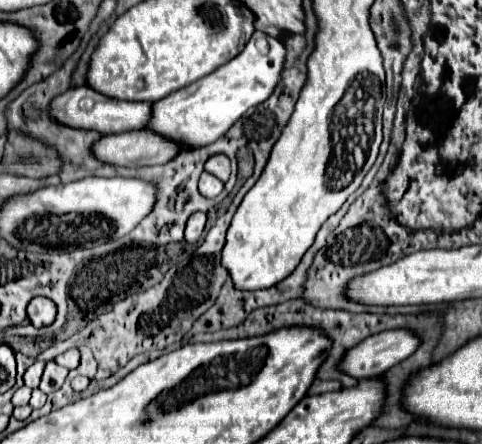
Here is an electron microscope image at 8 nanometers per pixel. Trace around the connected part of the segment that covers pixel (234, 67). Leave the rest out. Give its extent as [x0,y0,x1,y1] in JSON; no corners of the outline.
[146,31,286,149]

